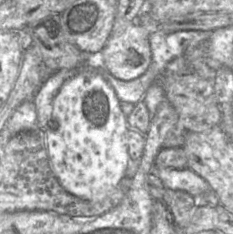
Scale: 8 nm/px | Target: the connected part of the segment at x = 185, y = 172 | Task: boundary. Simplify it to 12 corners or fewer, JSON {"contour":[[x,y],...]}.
{"contour":[[153,168],[166,189],[194,198],[210,189],[189,168]]}

